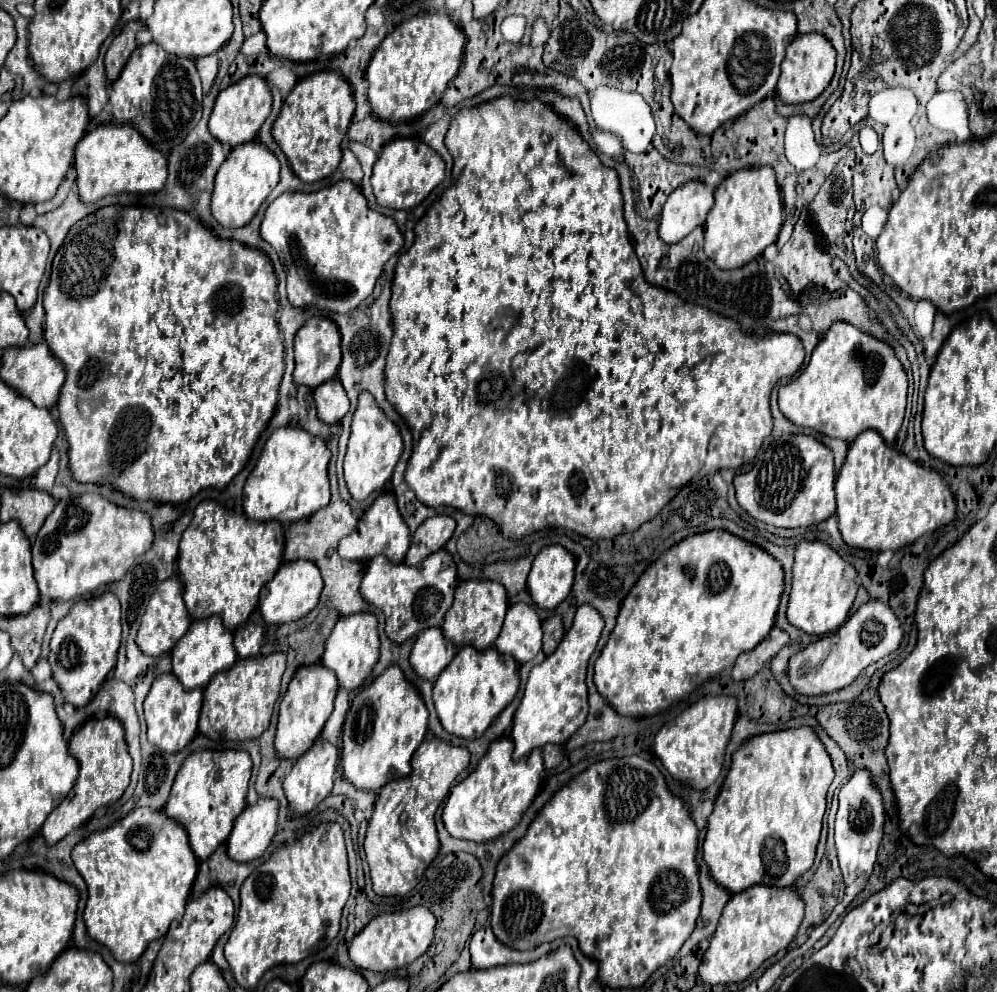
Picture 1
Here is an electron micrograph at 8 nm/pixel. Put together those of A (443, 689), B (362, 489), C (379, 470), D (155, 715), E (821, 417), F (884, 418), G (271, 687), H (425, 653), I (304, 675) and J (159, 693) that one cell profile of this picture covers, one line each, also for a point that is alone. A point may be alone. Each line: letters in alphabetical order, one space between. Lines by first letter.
A
B C
D J
E F
G
H
I

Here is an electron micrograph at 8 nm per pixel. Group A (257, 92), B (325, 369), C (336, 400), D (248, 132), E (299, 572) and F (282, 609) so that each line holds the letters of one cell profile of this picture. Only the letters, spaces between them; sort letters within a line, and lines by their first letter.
A D
B
C
E F

